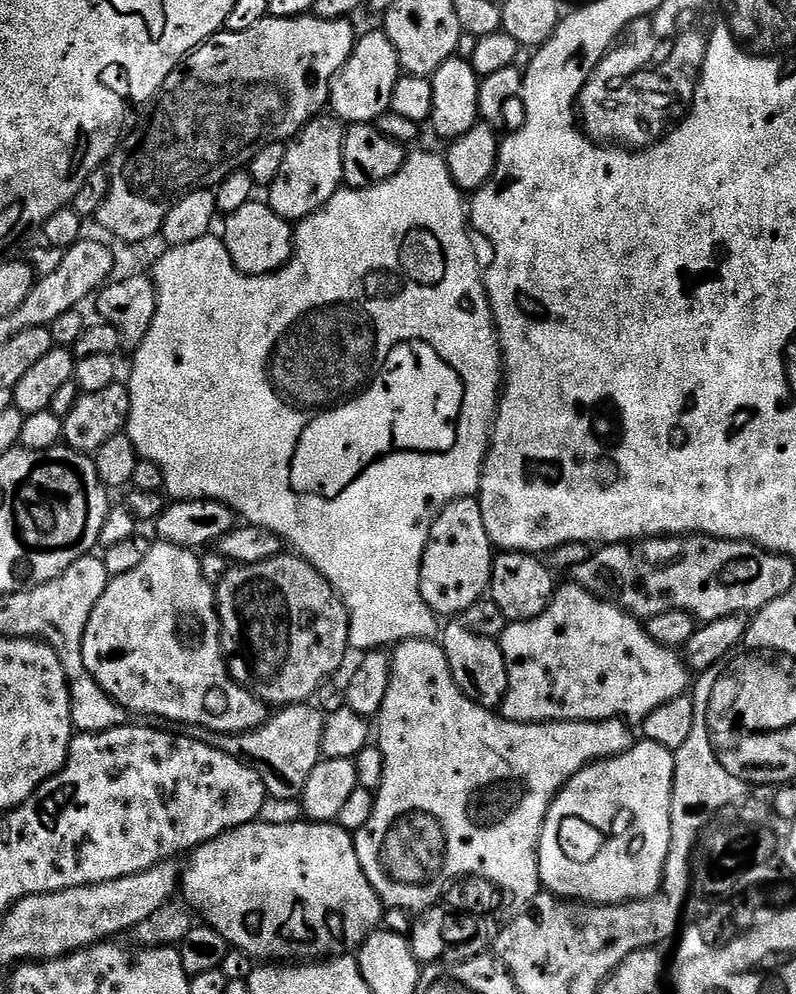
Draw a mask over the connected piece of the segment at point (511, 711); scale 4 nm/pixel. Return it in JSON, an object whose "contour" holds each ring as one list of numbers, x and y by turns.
{"contour":[[561,583,552,596,550,606,538,618,509,623,498,641,508,675,502,715,519,724,553,720,618,720,644,721,658,706,670,698,685,695,690,688,690,669,679,651,663,648,650,638,647,627,637,617,600,600,581,584]]}

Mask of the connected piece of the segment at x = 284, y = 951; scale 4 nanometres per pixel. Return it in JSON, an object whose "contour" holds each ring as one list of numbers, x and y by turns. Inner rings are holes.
{"contour":[[253,822,243,824,229,832,223,832,218,838,201,844,187,857,188,865,185,863,182,868,182,896,183,903,197,917,200,916,207,927,218,930,222,938,233,948,241,948,248,956,259,958,264,962,316,962,321,958,335,958,345,954,352,954,363,944,364,939,371,932,381,927,386,911,385,905,380,903,380,896,370,886,366,874,362,870,362,862,358,862,356,853,356,842,353,833,340,827,339,823,318,824,315,822,297,822,294,824,261,824]]}

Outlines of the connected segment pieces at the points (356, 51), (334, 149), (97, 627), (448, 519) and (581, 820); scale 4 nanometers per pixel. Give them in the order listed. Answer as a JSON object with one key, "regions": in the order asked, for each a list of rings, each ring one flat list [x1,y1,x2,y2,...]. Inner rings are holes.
{"regions":[[[383,30,368,32,357,39,348,61,330,82,330,108,348,124,371,124,392,106,394,86,402,75,400,59],[333,108,333,109,332,109]],[[321,114,293,136,284,149,282,170,278,178,267,189,266,202,283,220,299,222,314,214,344,184,342,166,342,146,344,145,345,125,335,115]],[[163,542,153,543,150,554,138,566,138,570,130,570,130,574,111,577,106,586,106,594,98,598,98,606,94,606,94,614,90,614,90,622,86,622,86,634,82,642,82,658,86,662,86,670,129,713,141,712,145,718,157,716,163,720,171,720,173,725,183,726,193,724,209,728,225,734,243,734,260,728,270,718,269,705,263,704,253,692,243,688,233,676,228,673,228,663,224,661,224,651,220,645,220,615,216,609,216,588,206,578,202,578,200,556,191,548,174,546]],[[476,496,450,502,438,514,430,530,420,563,422,602,438,618,460,618,474,602,485,599,492,583,494,545,482,522,482,506]],[[640,738,633,743,630,750,609,760,600,760,596,764,587,764,574,778,564,783,564,789,548,807,544,825,540,831,540,883,553,896,567,898,573,902,587,902,597,906,601,904,623,904,630,900,644,900,654,895,660,888,662,874,666,866,666,858,670,854,670,802,672,801,672,787,674,786,674,770,676,758,674,753,666,750,666,746,658,746,658,742]]]}

